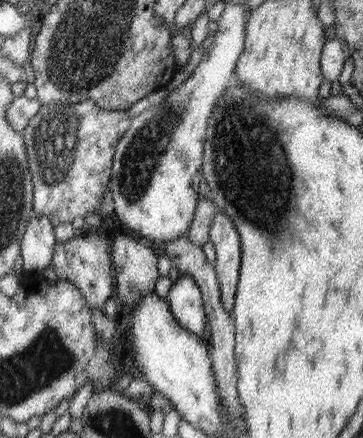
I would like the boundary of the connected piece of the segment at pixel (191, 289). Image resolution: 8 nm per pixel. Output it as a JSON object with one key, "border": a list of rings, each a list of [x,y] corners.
{"border":[[[183,275],[172,283],[165,299],[175,318],[189,333],[207,341],[207,310],[201,308],[200,285],[192,276]]]}

